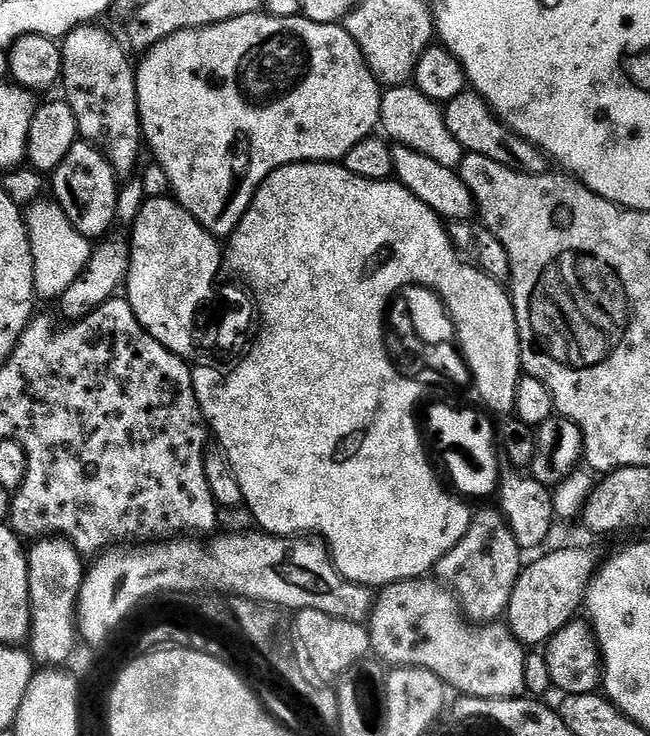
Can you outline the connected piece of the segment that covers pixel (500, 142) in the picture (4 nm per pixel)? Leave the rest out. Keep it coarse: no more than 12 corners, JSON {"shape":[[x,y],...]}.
{"shape":[[476,92],[442,109],[465,153],[533,174],[544,153],[501,124]]}

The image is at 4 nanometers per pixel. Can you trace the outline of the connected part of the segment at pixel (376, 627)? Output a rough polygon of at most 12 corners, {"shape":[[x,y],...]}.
{"shape":[[435,579],[379,589],[366,621],[385,665],[460,696],[525,695],[525,645],[469,626]]}

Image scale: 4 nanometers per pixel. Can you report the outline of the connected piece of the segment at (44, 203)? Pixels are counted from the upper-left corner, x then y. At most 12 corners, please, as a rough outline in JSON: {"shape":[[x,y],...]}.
{"shape":[[51,199],[27,205],[35,295],[59,301],[93,241]]}

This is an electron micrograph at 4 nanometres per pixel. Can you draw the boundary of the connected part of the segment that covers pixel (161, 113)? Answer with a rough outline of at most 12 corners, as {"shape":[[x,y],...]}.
{"shape":[[261,10],[135,65],[143,143],[211,236],[340,162],[381,85],[340,24]]}

